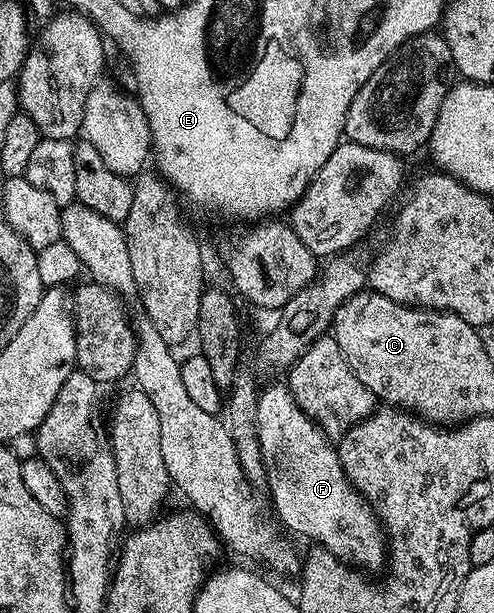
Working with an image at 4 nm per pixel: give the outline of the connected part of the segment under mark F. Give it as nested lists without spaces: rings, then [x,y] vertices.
[[[286,385],[271,386],[268,390],[266,387],[260,393],[257,404],[257,436],[261,440],[261,456],[267,473],[265,490],[266,493],[271,493],[271,502],[275,505],[274,517],[292,535],[304,534],[305,537],[312,538],[315,541],[312,543],[328,550],[332,559],[367,572],[379,570],[382,566],[384,569],[389,562],[389,543],[379,515],[367,501],[367,497],[345,476],[339,451],[332,439],[295,403],[295,397]]]

